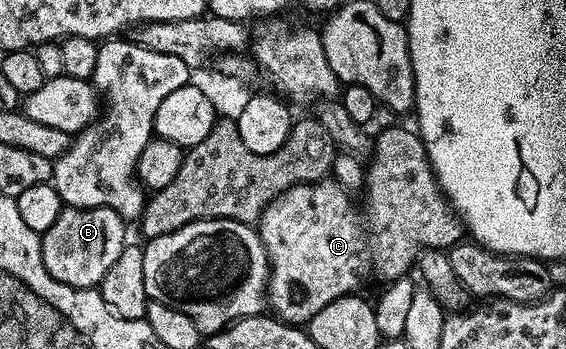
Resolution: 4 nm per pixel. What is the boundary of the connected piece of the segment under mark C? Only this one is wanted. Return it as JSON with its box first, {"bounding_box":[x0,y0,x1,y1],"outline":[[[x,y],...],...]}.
{"bounding_box":[257,178,367,326],"outline":[[[328,178],[313,184],[298,184],[283,192],[264,210],[257,221],[259,237],[271,261],[271,276],[267,279],[267,304],[270,311],[285,324],[306,326],[313,314],[329,302],[350,296],[363,280],[367,268],[367,244],[359,229],[359,220],[351,209],[348,189]]]}

